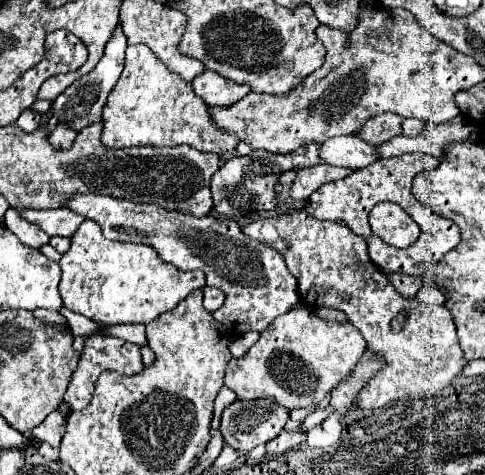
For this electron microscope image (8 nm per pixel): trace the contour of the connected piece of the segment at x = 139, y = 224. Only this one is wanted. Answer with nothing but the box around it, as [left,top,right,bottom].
[68,194,300,334]

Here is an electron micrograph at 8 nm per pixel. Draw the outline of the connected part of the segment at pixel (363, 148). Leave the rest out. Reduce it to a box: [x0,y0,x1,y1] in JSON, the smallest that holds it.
[318,136,376,168]

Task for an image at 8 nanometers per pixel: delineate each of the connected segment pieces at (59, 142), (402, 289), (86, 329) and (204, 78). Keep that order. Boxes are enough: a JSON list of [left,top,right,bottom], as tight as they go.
[[48,122,78,148],[390,274,424,296],[60,308,102,338],[192,70,252,108]]

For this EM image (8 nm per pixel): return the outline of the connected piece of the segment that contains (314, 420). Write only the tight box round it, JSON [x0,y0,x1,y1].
[300,406,334,430]

